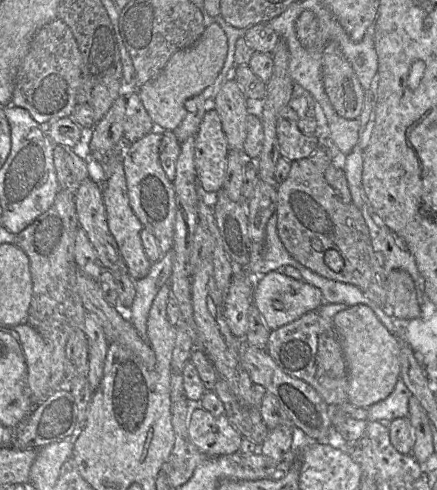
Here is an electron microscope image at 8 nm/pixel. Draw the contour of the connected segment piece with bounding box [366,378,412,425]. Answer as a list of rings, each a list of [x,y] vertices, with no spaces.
[[[399,378],[387,398],[367,407],[367,421],[379,421],[388,425],[397,418],[408,418],[408,401],[411,392]]]

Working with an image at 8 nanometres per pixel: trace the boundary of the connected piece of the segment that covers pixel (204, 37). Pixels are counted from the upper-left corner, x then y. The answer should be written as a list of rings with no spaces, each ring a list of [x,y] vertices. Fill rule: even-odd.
[[[218,23],[207,26],[198,41],[174,53],[163,70],[138,90],[140,99],[158,129],[174,131],[186,115],[186,103],[212,85],[228,54],[228,40]]]

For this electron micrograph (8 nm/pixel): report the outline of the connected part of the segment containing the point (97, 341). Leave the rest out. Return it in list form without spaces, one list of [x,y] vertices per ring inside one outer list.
[[[89,314],[86,315],[83,331],[87,336],[89,346],[87,379],[91,390],[94,392],[98,389],[103,377],[109,343],[101,326]]]

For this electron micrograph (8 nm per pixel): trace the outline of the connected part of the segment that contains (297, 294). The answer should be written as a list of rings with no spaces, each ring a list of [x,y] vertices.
[[[270,271],[254,280],[253,303],[271,331],[299,319],[307,312],[317,310],[325,303],[319,288],[304,280],[296,280],[278,271]]]

